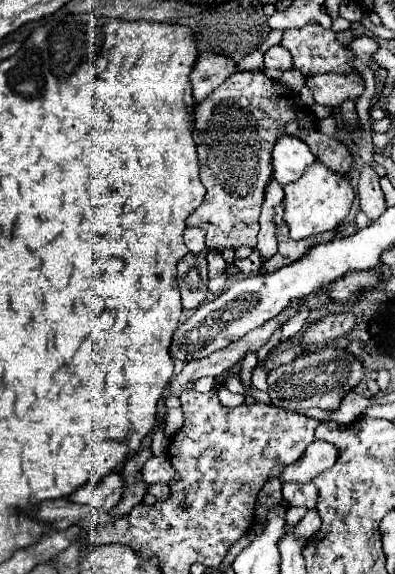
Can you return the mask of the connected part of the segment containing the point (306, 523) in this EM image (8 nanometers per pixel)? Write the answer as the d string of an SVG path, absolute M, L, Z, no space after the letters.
M309 510L309 512L301 518L301 522L293 528L293 534L295 534L297 538L305 538L305 540L309 540L309 538L317 532L317 528L321 528L319 512L317 512L317 510Z

